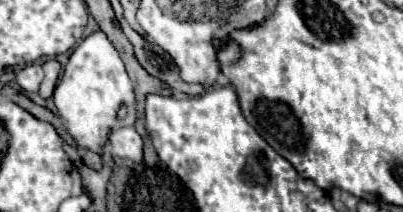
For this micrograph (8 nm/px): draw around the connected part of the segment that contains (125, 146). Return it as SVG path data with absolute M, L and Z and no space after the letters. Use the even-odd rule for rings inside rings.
M118 128L108 138L112 142L112 154L116 158L128 158L134 162L142 162L144 142L134 128Z

